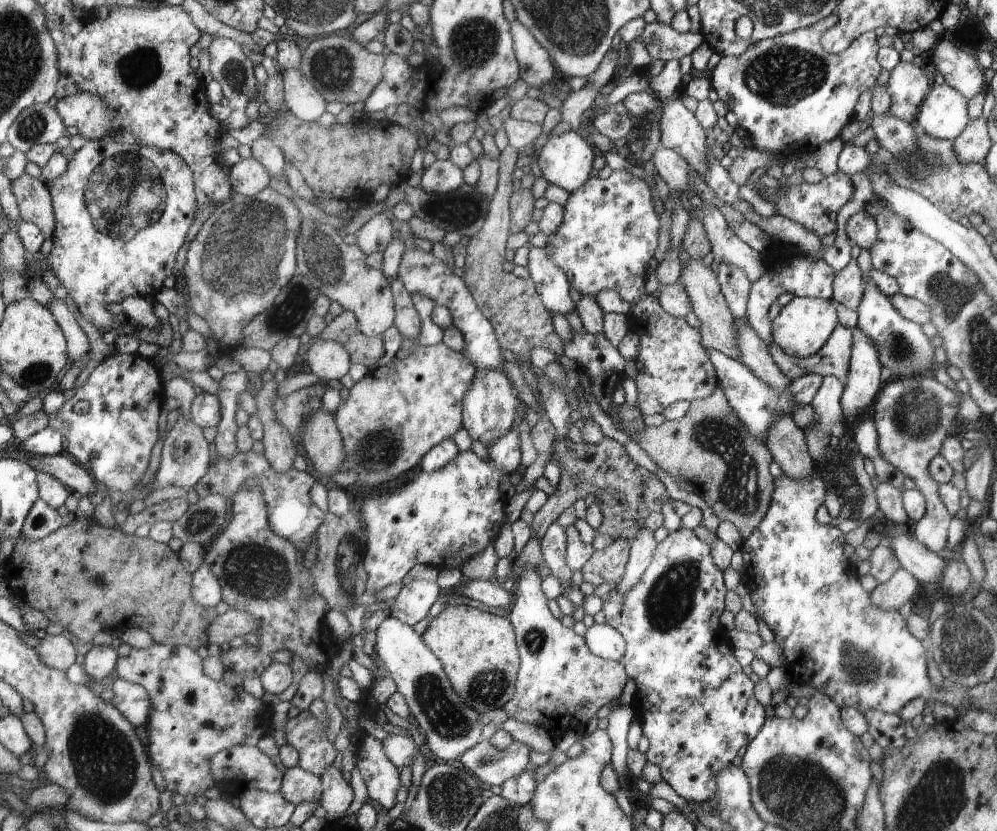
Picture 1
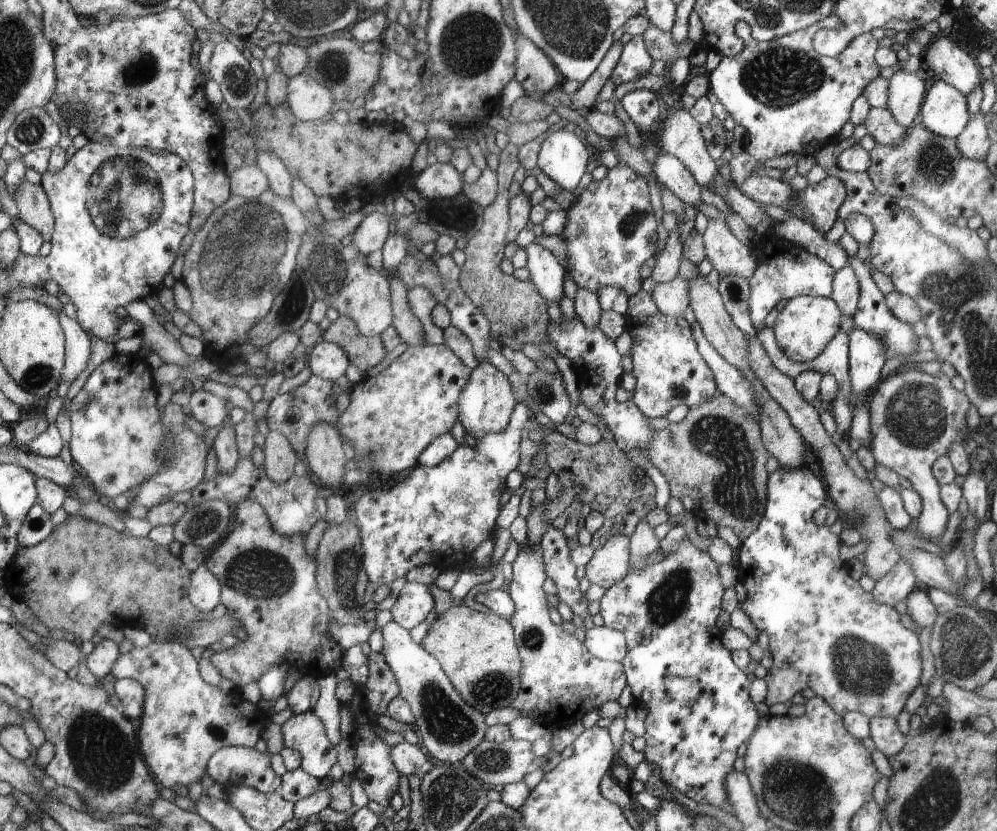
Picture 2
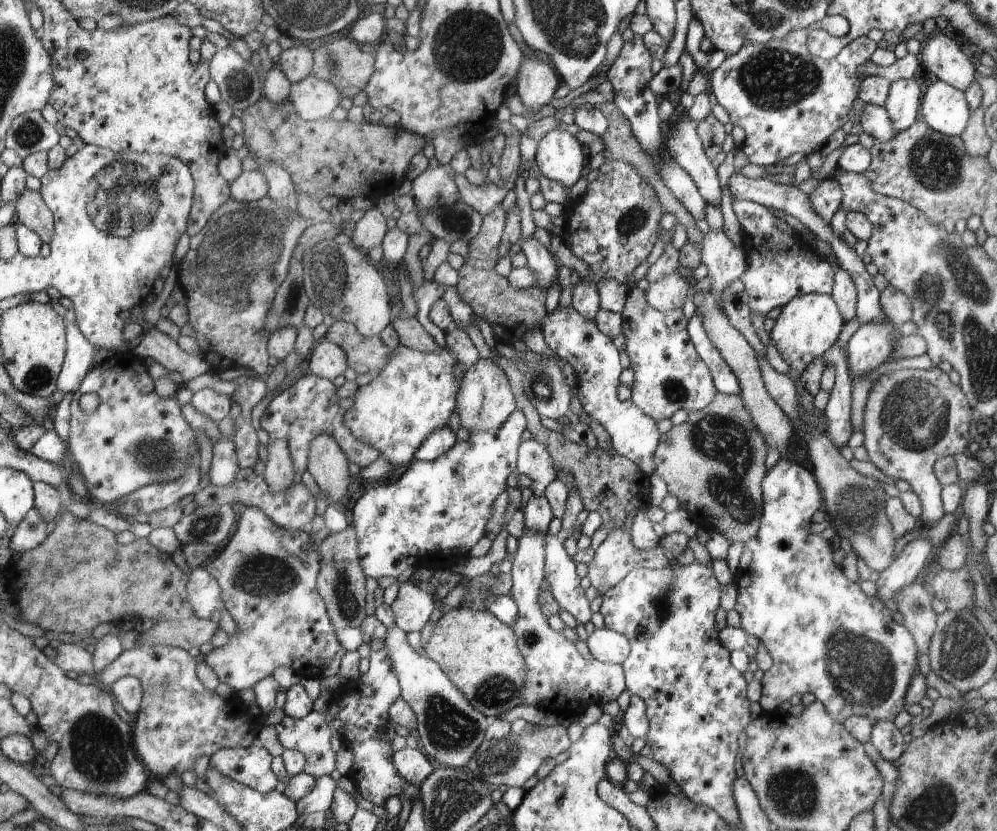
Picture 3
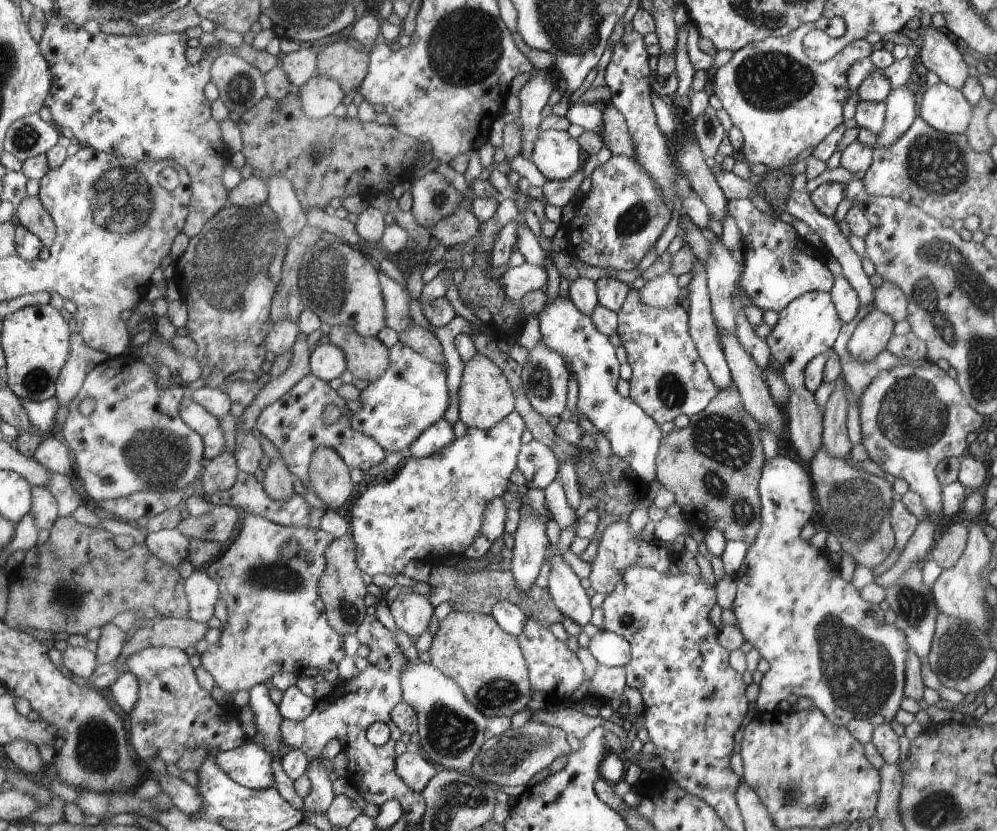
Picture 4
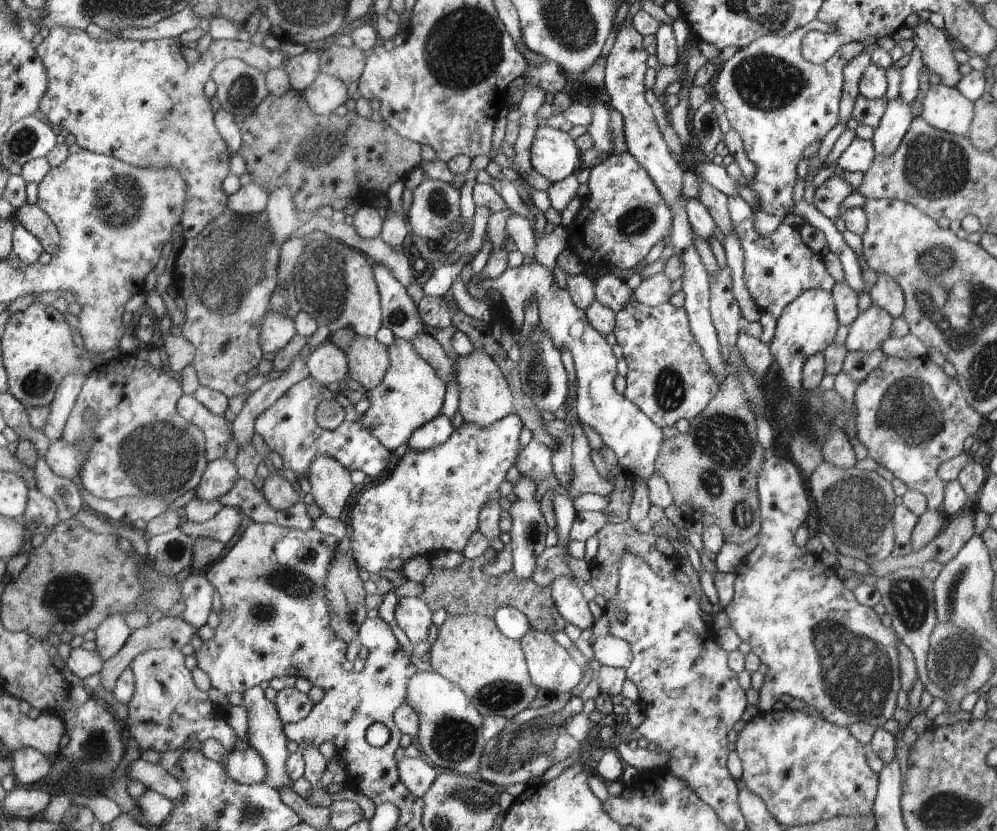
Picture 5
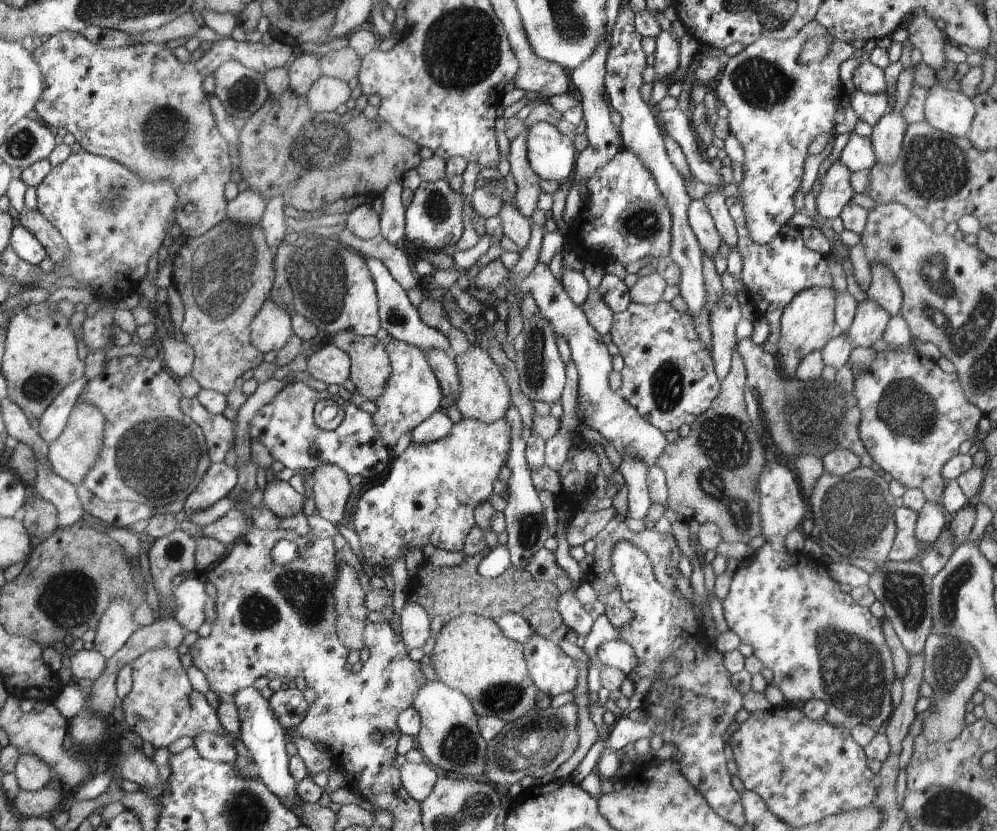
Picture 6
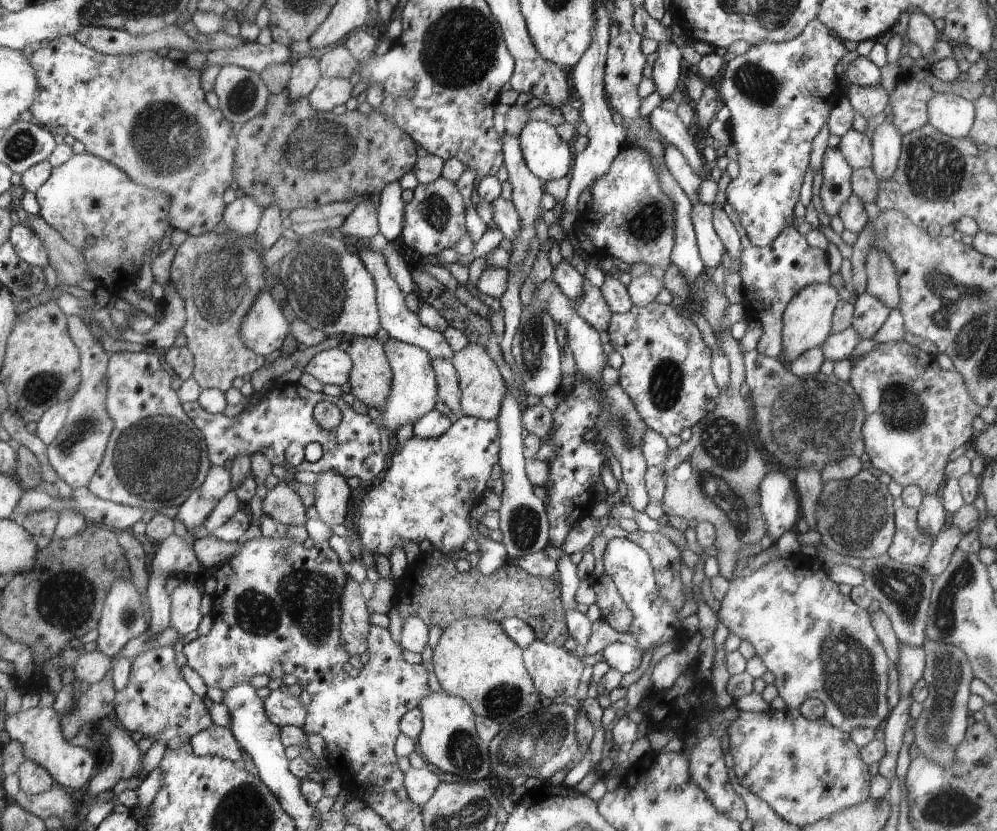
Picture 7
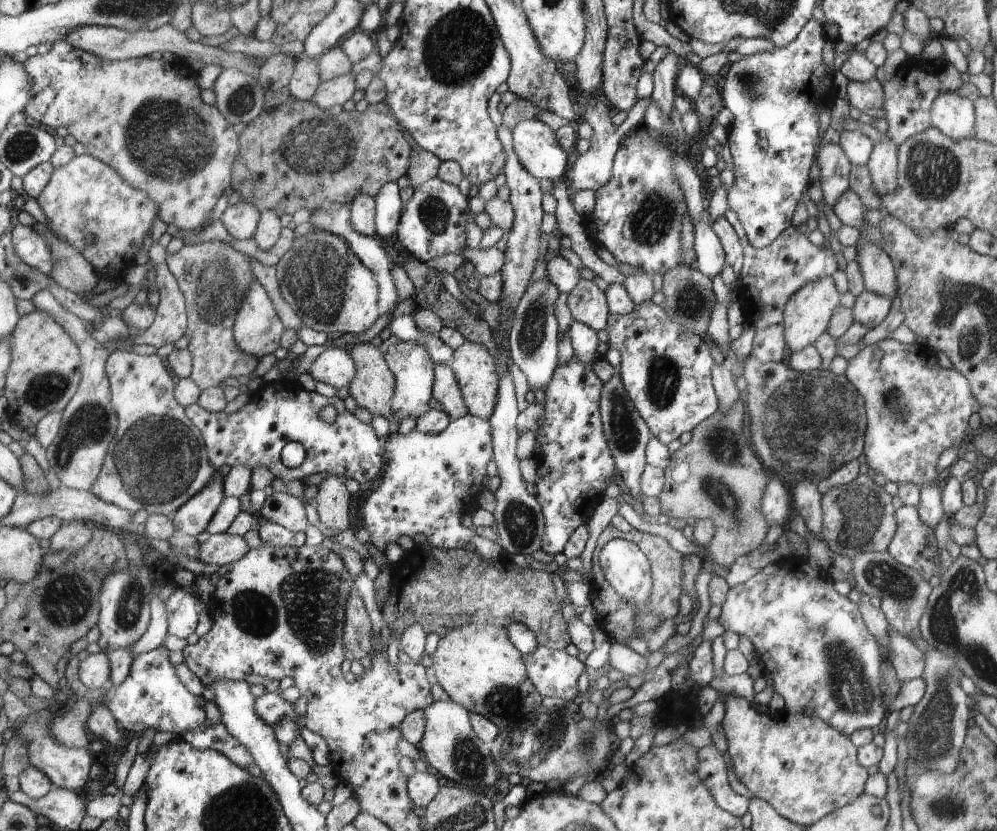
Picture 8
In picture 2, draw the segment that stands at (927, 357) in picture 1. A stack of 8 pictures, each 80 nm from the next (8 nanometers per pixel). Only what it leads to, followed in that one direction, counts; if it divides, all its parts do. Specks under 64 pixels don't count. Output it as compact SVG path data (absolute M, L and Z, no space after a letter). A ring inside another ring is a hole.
M849 256L847 265L856 273L859 282L859 301L856 312L853 314L855 328L877 334L885 344L885 353L887 358L896 357L899 354L909 355L917 351L917 337L912 330L912 325L898 320L896 316L889 311L885 303L885 295L876 286L872 275L870 275L870 265L858 258L858 256Z

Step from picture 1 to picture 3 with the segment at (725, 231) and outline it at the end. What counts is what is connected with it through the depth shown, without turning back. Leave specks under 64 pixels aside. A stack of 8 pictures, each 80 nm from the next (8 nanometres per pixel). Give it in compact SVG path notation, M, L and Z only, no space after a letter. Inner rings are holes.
M712 228L705 234L701 246L701 263L708 268L712 286L709 290L717 300L720 310L725 304L722 293L738 280L748 266L744 246L736 246L723 230Z

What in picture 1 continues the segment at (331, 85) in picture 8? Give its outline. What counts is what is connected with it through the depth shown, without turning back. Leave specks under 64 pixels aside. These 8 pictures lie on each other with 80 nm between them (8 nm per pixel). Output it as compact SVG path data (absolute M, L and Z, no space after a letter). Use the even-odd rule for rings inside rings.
M299 69L282 72L286 110L306 122L317 121L326 111L324 95Z

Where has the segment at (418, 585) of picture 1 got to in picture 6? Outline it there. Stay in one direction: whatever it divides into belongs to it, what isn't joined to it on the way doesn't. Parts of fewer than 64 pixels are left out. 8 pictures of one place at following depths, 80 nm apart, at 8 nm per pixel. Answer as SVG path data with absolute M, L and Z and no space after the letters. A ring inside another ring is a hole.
M409 603L404 606L401 612L400 636L406 648L422 648L426 640L430 638L431 618L428 613L416 603Z

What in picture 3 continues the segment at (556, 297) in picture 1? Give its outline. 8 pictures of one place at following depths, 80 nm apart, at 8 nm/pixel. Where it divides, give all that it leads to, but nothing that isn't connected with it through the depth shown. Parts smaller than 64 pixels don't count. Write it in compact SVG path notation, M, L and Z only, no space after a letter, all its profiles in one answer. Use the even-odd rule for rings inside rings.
M532 237L520 239L521 252L527 258L527 265L537 274L537 286L551 287L558 281L559 266L552 252L548 251L540 242Z

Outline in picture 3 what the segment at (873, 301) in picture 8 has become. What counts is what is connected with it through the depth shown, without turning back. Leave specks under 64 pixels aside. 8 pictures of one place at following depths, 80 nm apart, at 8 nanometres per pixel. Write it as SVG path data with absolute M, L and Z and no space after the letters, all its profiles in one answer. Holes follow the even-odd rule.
M891 321L861 324L847 342L847 364L852 378L869 375L893 352L895 325Z

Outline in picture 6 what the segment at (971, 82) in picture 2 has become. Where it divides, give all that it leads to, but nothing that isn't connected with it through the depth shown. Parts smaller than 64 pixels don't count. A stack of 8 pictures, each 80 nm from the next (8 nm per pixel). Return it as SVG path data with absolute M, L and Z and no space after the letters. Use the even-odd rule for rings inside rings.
M914 16L907 28L908 40L920 49L923 61L934 70L942 68L948 61L944 56L944 38L934 19Z

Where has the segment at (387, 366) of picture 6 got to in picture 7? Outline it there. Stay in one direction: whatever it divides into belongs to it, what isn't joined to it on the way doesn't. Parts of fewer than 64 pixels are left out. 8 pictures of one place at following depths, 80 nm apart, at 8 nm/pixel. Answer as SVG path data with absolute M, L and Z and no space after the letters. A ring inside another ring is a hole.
M348 335L341 340L339 347L347 351L354 360L354 368L350 374L351 393L366 404L382 412L385 409L388 397L391 396L391 384L394 380L394 371L391 369L390 360L387 358L383 343L375 337L357 337Z

